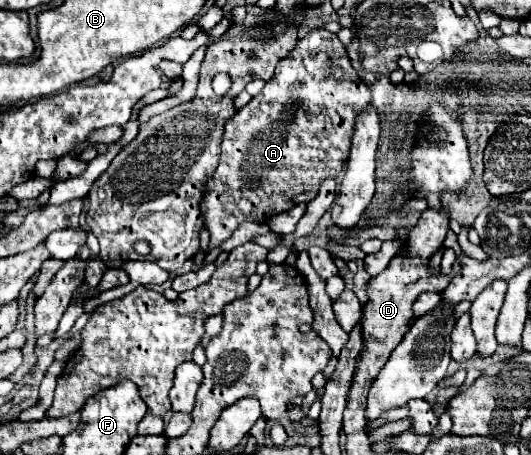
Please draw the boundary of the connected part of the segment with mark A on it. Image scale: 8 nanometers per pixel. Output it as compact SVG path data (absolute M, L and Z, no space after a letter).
M312 29L304 39L300 39L290 55L278 61L274 77L266 81L262 93L252 97L250 103L240 107L234 117L226 121L220 163L214 169L212 177L206 181L206 189L200 201L204 225L210 231L210 245L208 251L200 249L192 257L192 263L196 267L202 267L206 255L212 249L220 247L220 243L224 243L240 223L264 223L298 203L312 201L318 195L324 179L338 177L342 173L344 163L350 155L350 141L354 135L356 117L368 103L370 93L364 85L360 85L360 79L346 55L346 47L334 33L326 29Z

